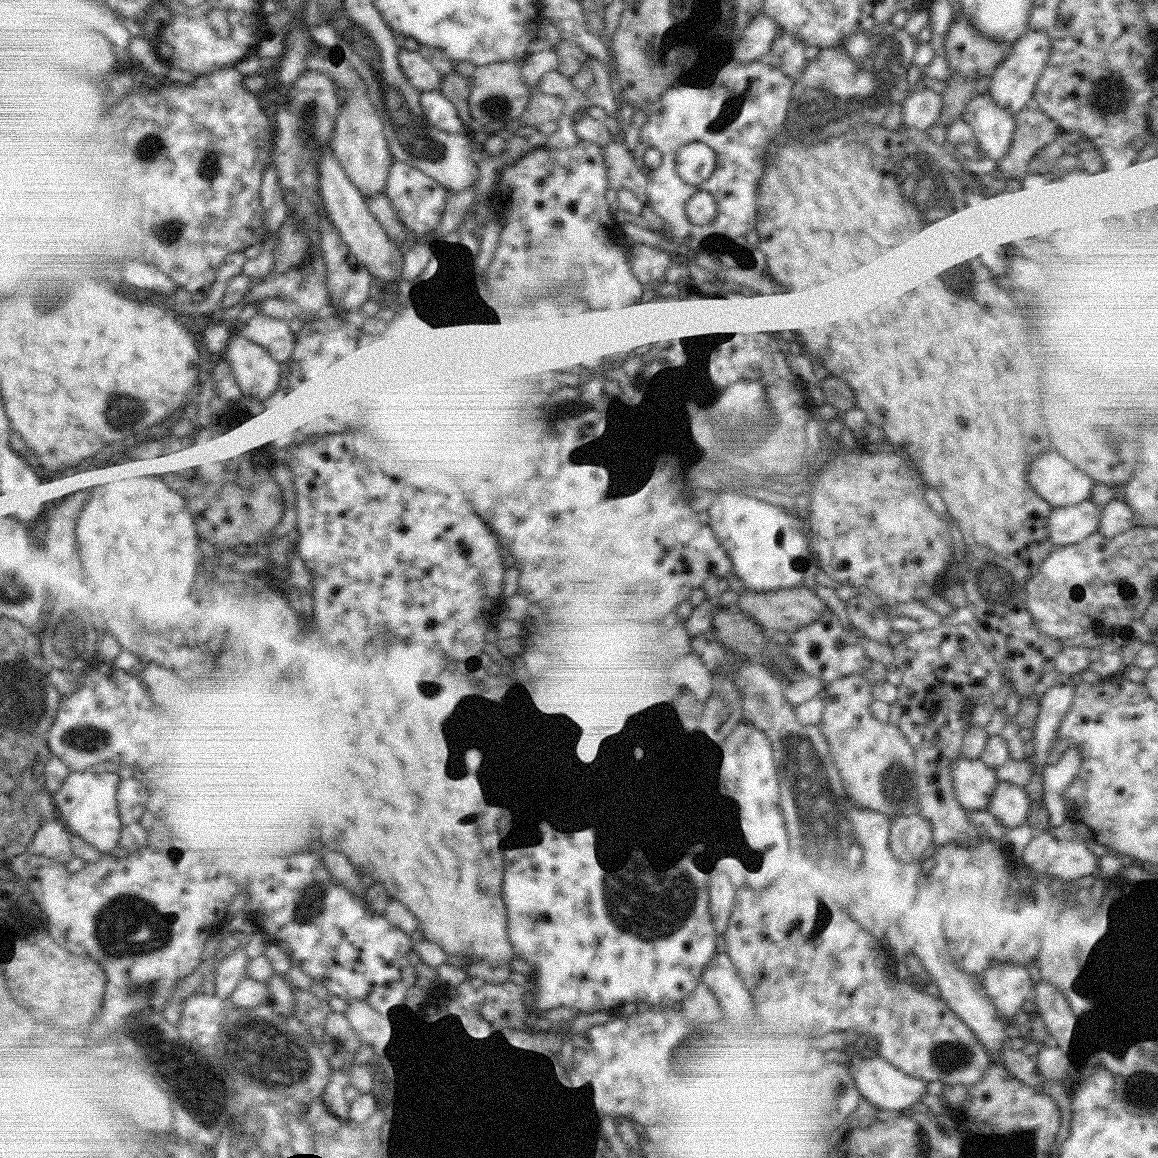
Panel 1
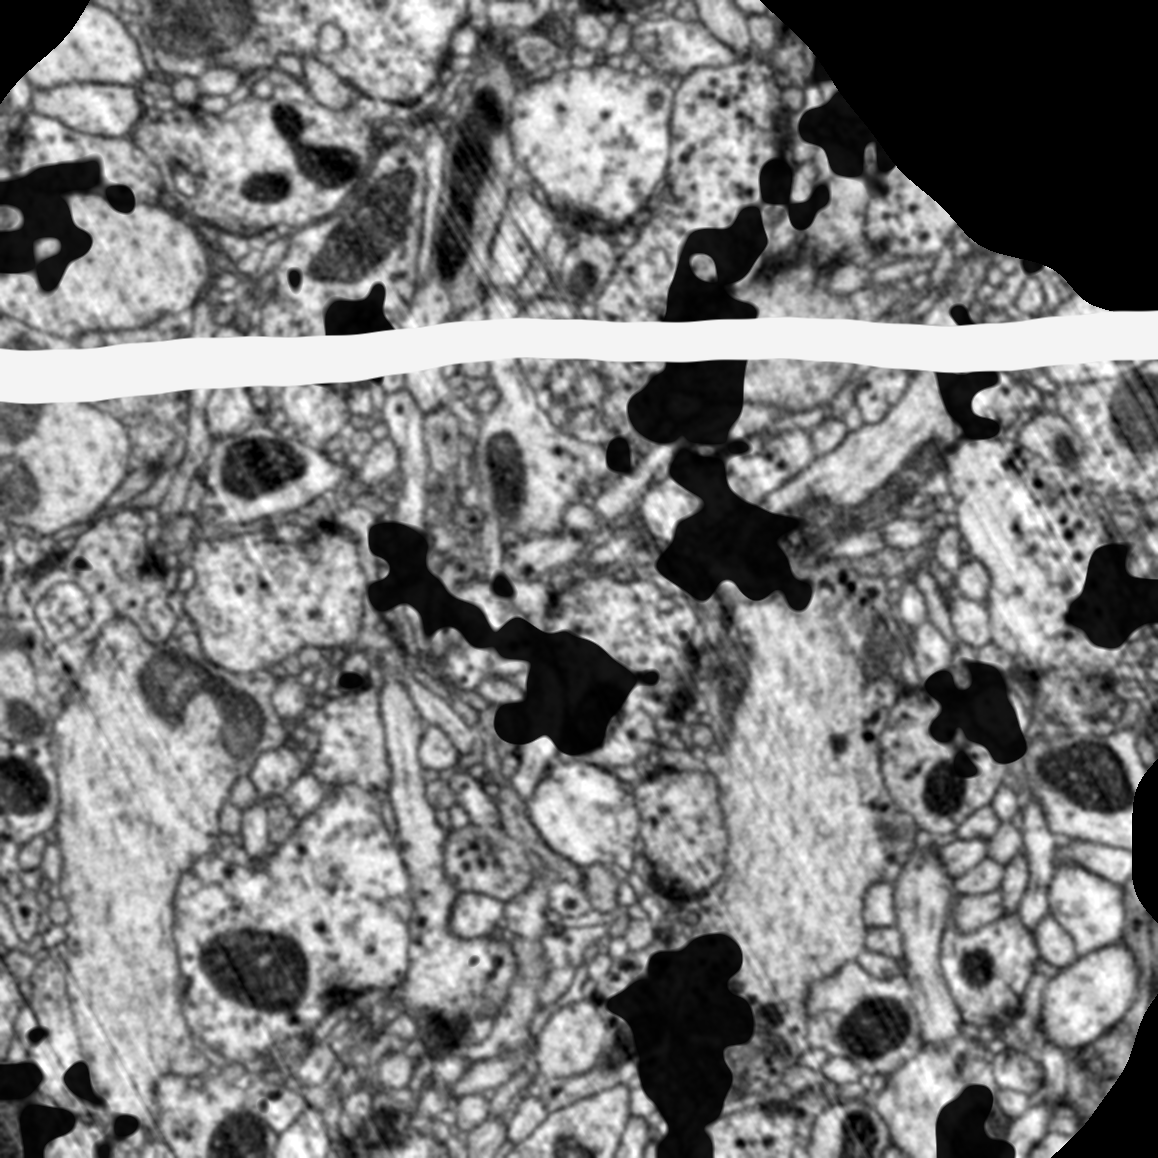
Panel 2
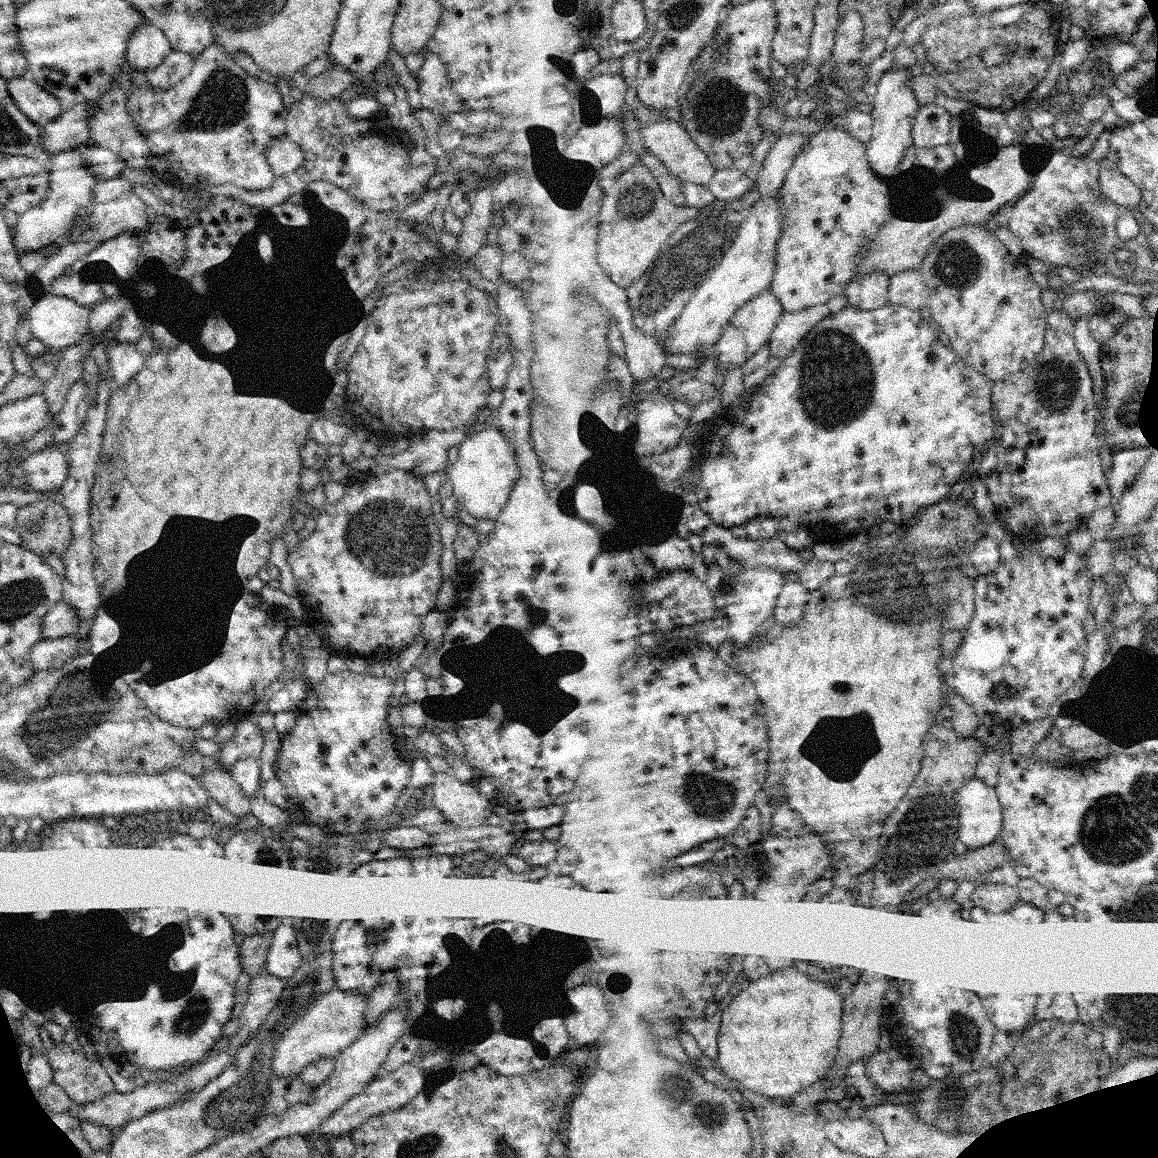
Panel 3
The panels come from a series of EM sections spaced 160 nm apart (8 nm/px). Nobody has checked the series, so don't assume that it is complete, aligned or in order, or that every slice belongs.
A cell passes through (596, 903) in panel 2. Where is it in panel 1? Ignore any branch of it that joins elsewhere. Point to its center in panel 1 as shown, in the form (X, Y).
(789, 608)

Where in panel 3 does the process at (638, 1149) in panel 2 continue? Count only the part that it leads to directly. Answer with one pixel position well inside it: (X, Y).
(598, 142)

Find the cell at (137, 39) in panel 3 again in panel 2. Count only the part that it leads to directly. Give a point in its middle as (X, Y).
(1056, 945)

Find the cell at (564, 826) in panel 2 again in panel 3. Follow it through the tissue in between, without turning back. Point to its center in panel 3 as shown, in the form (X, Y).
(481, 479)

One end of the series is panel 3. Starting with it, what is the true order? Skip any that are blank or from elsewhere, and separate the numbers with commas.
3, 1, 2

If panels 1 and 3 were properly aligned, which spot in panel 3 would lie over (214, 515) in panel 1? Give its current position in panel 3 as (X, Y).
(711, 966)

